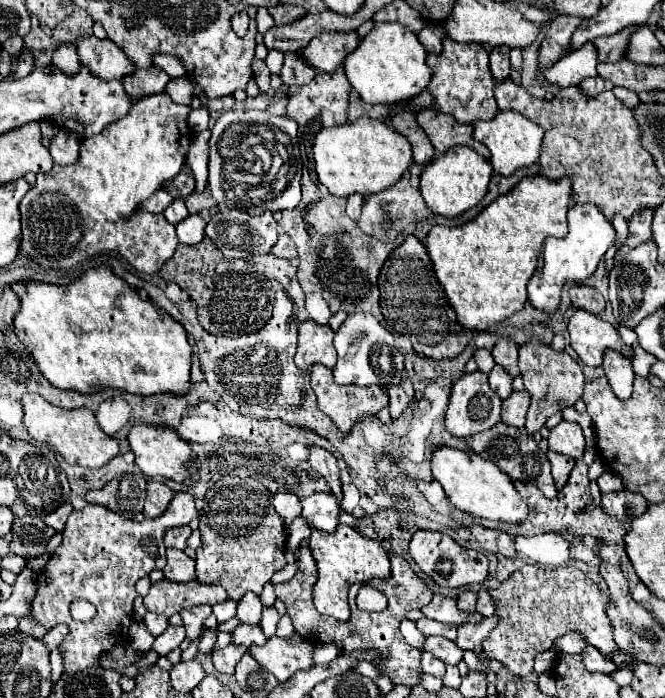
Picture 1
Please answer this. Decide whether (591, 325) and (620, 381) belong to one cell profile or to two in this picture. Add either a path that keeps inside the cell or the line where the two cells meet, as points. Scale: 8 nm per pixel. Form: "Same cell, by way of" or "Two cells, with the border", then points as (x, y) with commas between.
Two cells, with the border (601, 366), (603, 364), (604, 354), (611, 349), (615, 350), (615, 353), (620, 353), (623, 357), (626, 357), (628, 358), (628, 360), (631, 360)

